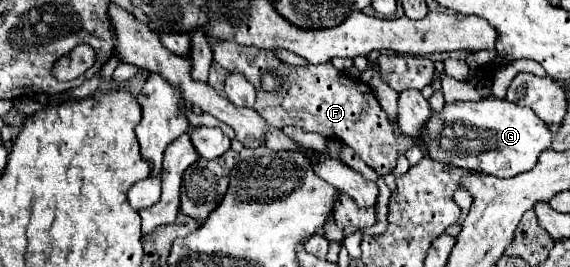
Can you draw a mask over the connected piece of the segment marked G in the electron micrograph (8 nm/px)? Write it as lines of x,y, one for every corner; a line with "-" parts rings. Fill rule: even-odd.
494,96
482,102
444,104
444,110
432,114
426,124
428,158
498,178
512,178
532,170
538,156
552,146
552,138
548,124
530,108
510,104
508,100
496,100

